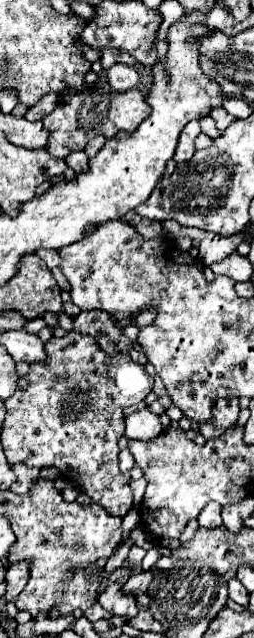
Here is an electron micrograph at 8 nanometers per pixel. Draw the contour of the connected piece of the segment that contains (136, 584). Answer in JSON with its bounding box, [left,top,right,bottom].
[125,571,153,595]

